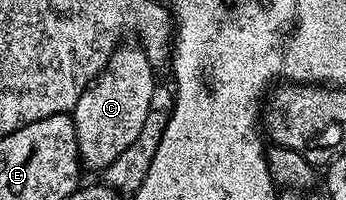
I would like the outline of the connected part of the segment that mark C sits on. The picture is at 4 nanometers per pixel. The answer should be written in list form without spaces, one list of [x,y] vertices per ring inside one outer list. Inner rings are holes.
[[[120,44],[111,53],[111,59],[107,61],[102,72],[95,77],[94,82],[87,87],[87,91],[77,100],[73,117],[75,120],[75,131],[77,132],[77,148],[79,149],[79,160],[84,167],[87,166],[96,172],[102,172],[107,166],[116,160],[125,149],[137,139],[141,128],[144,127],[145,118],[149,113],[149,103],[152,101],[153,90],[157,85],[157,79],[153,71],[153,64],[147,58],[147,53],[138,44]]]

